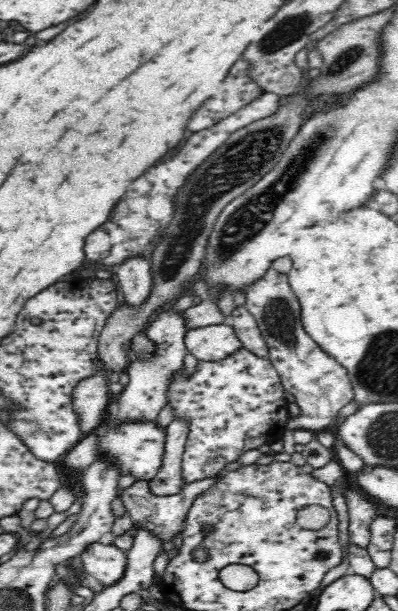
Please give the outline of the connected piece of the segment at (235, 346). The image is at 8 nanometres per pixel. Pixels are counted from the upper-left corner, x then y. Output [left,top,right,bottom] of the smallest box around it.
[184,322,244,361]

